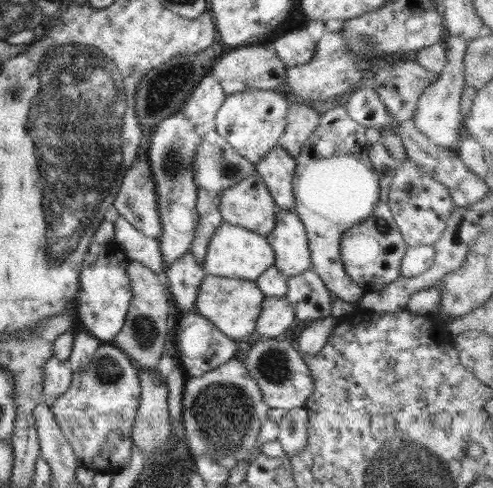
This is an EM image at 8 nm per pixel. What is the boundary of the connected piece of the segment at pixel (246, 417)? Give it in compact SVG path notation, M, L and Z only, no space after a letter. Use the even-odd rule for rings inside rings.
M232 357L210 372L188 377L182 400L184 438L194 456L208 455L229 472L257 450L257 436L269 419L270 407L264 402L260 387L244 366L244 361Z

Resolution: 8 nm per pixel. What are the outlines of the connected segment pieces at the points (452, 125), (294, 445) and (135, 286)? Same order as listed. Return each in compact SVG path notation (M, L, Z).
M447 35L444 43L447 48L446 66L438 75L437 81L434 81L422 91L416 105L417 109L411 119L416 128L432 142L453 150L456 149L459 139L463 135L464 116L460 113L460 100L462 100L462 88L465 84L464 55L466 54L467 40L460 35Z
M305 406L293 408L277 422L280 429L277 441L288 458L292 458L307 444L307 412Z
M130 260L127 268L128 278L131 280L132 297L127 311L124 326L113 338L112 344L127 354L139 370L157 370L161 354L166 352L164 344L168 336L168 314L170 298L166 297L166 288L158 280L157 274L141 262Z

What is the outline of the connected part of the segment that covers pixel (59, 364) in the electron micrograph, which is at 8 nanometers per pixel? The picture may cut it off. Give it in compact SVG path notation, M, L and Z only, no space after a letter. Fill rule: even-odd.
M54 356L50 357L43 368L42 403L52 406L54 401L68 390L72 377L73 372L66 363Z

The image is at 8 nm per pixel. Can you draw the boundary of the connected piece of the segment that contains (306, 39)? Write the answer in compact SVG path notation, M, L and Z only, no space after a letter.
M305 28L292 30L269 44L287 67L308 64L314 58L315 46L316 41Z

